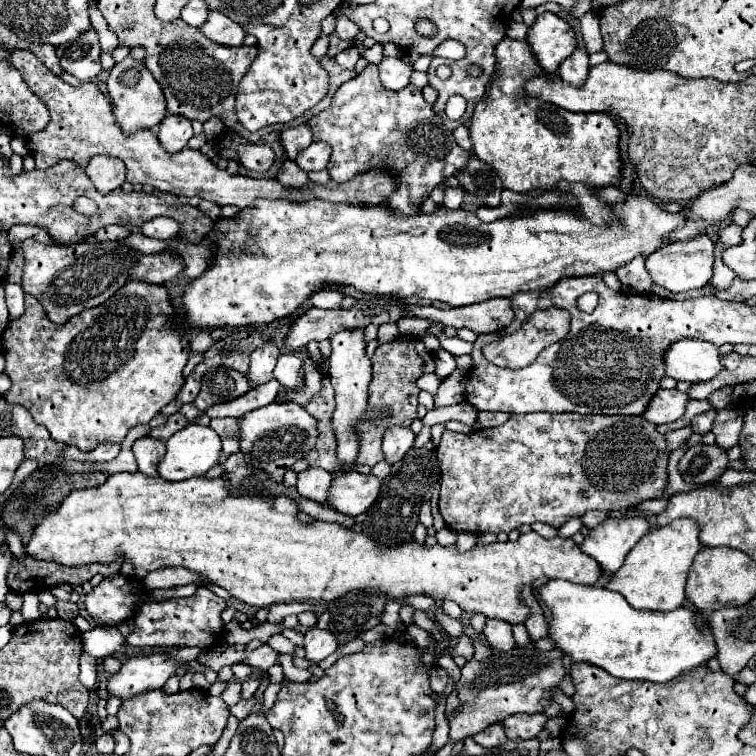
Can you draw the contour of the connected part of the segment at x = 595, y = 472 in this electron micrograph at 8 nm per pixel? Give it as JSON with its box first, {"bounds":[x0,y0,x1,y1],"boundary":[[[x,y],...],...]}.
{"bounds":[437,412,667,532],"boundary":[[[535,412],[535,414],[513,414],[503,426],[497,428],[481,428],[471,434],[457,434],[457,432],[443,432],[437,456],[441,462],[441,492],[439,492],[439,512],[445,520],[445,524],[455,532],[511,532],[513,528],[519,528],[523,524],[533,524],[537,520],[561,528],[569,518],[583,516],[589,510],[607,510],[617,512],[623,508],[635,508],[639,502],[649,498],[659,498],[667,486],[667,444],[663,434],[657,432],[657,426],[647,424],[647,420],[641,420],[641,416],[595,416],[595,414],[547,414],[547,412]]]}

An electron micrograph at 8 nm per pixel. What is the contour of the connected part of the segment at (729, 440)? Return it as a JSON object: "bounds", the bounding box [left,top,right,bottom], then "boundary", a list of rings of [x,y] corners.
{"bounds":[711,406,743,450],"boundary":[[[727,406],[723,410],[719,410],[711,432],[715,434],[715,442],[719,448],[729,450],[737,444],[739,434],[741,434],[741,424],[743,424],[743,416],[741,410],[735,406]]]}

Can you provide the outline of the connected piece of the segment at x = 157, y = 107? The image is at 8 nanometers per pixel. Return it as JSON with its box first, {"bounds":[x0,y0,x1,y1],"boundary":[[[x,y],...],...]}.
{"bounds":[107,54,167,132],"boundary":[[[130,54],[119,64],[113,66],[109,78],[107,78],[107,88],[113,104],[113,114],[115,120],[121,124],[125,132],[137,132],[141,128],[155,128],[167,114],[165,106],[165,96],[157,80],[151,76],[143,60],[135,60]]]}

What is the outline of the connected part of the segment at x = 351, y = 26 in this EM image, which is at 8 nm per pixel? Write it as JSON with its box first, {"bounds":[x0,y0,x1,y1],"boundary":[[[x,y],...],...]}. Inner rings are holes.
{"bounds":[335,16,359,40],"boundary":[[[337,16],[337,28],[335,28],[335,34],[343,40],[353,40],[357,34],[359,34],[359,26],[349,20],[347,16]]]}

